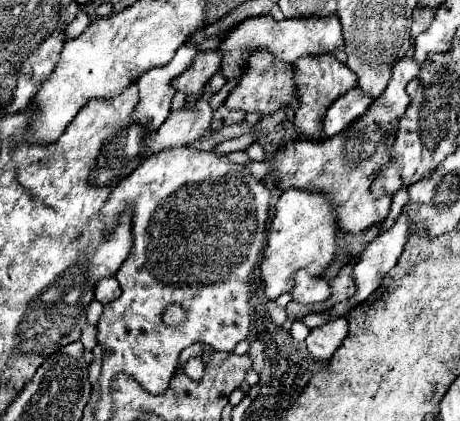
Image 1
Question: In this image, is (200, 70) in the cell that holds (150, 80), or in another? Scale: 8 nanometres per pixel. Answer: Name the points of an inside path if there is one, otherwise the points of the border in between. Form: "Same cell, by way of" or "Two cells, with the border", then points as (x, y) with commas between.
Two cells, with the border (177, 91), (172, 86), (173, 79), (181, 76), (181, 73), (184, 73), (193, 64), (200, 50)

